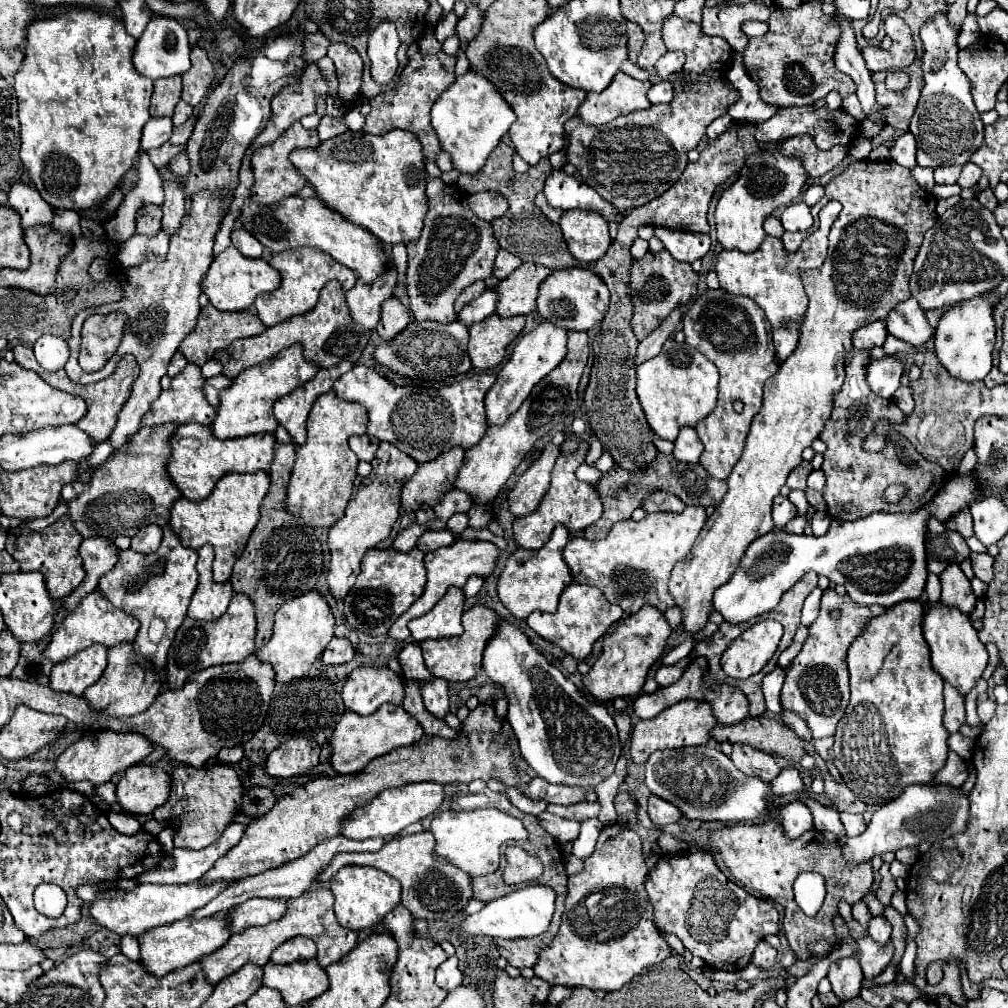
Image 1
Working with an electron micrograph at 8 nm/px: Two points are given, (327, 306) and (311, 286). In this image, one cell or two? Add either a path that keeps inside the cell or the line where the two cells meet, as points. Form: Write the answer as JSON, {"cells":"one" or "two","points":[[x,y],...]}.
{"cells":"two","points":[[266,328],[279,325],[286,322],[289,318],[300,317],[314,310],[321,290],[327,285],[327,282],[339,282],[345,293]]}

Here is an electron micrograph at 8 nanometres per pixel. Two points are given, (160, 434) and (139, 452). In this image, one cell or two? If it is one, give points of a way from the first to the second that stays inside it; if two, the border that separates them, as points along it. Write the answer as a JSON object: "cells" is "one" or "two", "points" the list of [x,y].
{"cells":"one","points":[[154,448]]}

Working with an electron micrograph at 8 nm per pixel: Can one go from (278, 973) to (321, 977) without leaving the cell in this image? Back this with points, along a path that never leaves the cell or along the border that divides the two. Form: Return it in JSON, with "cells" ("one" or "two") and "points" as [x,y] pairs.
{"cells":"one","points":[[295,974]]}

